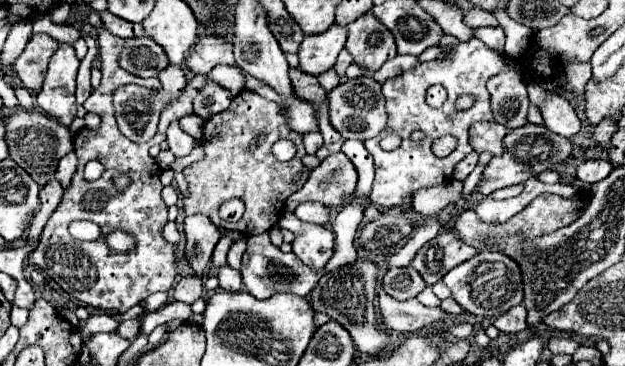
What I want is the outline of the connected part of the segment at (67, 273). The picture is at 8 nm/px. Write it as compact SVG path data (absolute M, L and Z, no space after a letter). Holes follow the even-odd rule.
M108 29L98 31L98 53L102 59L102 83L92 95L84 101L84 107L77 107L77 116L83 118L87 111L100 115L102 123L98 129L82 129L74 135L74 153L78 157L78 173L70 189L64 193L58 209L52 213L50 221L42 231L42 243L32 253L32 261L44 269L66 293L74 295L82 305L110 311L126 313L130 307L144 301L148 295L158 291L170 291L176 279L176 259L174 247L162 237L162 229L168 221L168 207L160 197L160 173L158 163L148 155L152 141L148 143L132 143L130 139L118 133L118 125L114 121L112 93L116 87L134 83L150 89L160 89L158 77L140 79L132 73L126 73L118 65L118 55L122 51L124 41L114 37ZM88 161L104 163L104 173L96 181L84 179L84 167ZM118 175L128 175L130 185L124 191L114 187L114 179ZM78 219L94 221L102 235L96 241L78 241L68 233L68 225ZM122 229L130 233L136 241L136 247L128 253L116 253L106 245L106 235Z

